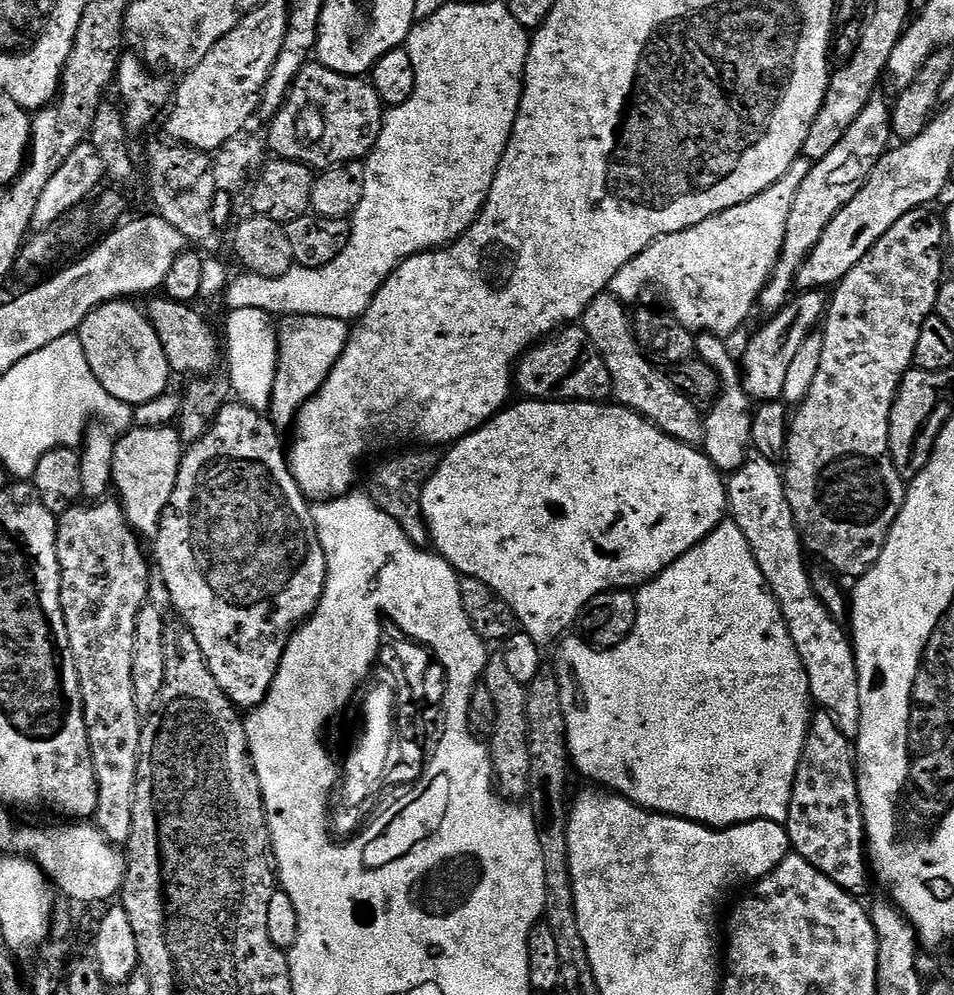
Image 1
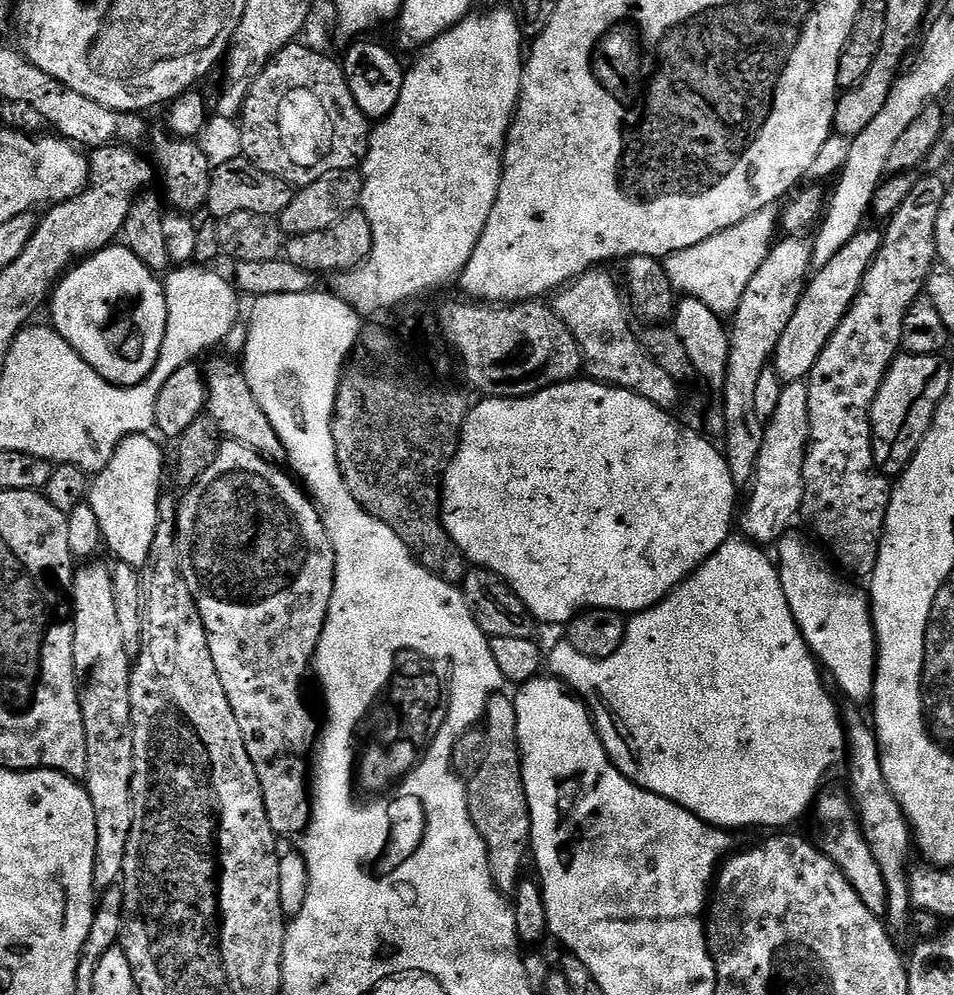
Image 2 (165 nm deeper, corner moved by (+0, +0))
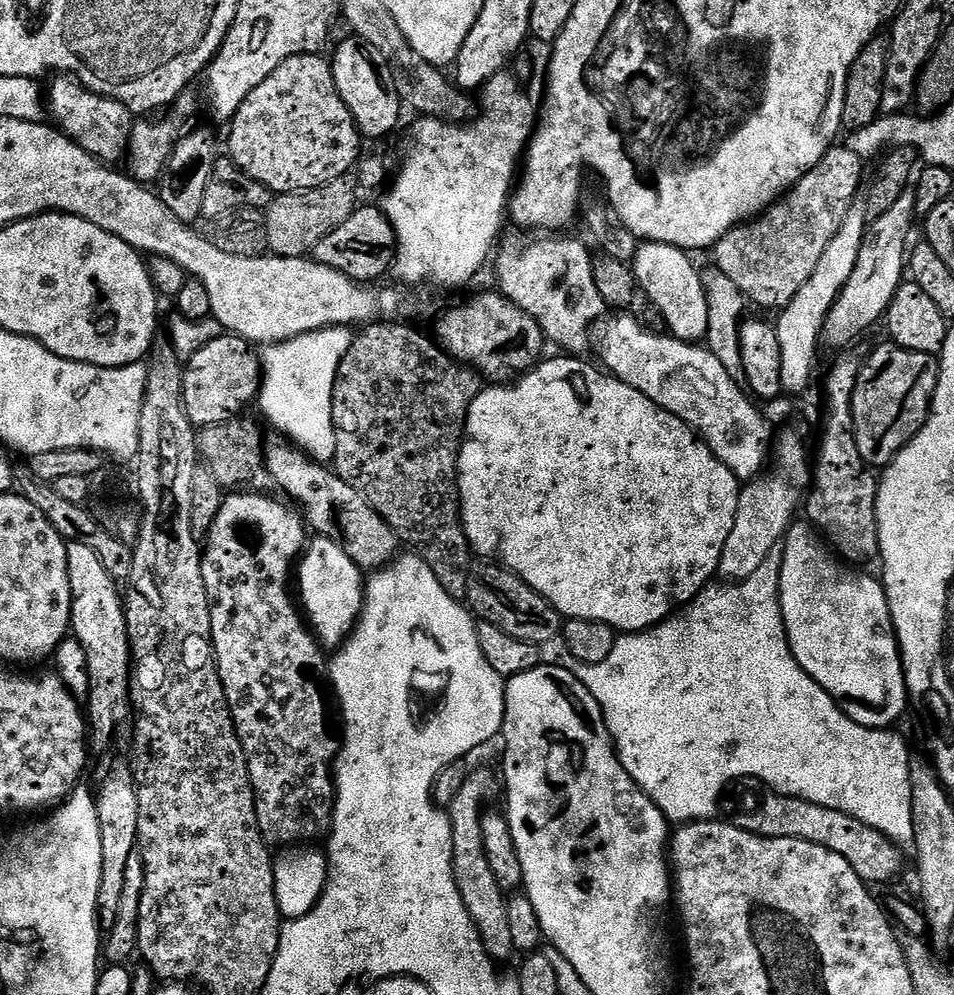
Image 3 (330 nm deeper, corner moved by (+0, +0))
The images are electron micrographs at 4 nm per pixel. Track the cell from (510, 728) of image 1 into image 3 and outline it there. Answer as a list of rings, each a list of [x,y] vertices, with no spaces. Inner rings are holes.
[[[488,768],[473,769],[469,771],[466,782],[462,784],[462,791],[458,798],[454,798],[452,804],[447,805],[446,811],[448,817],[452,820],[452,841],[454,850],[452,851],[452,872],[456,875],[456,885],[462,894],[462,902],[466,902],[466,910],[486,946],[486,950],[492,956],[493,960],[503,962],[514,956],[516,948],[510,934],[510,921],[507,918],[508,900],[506,899],[505,889],[498,886],[498,878],[494,878],[494,870],[490,870],[490,862],[486,862],[486,854],[482,846],[482,830],[480,829],[480,817],[486,811],[484,803],[492,800],[496,796],[496,791],[501,791],[501,783],[493,772]]]

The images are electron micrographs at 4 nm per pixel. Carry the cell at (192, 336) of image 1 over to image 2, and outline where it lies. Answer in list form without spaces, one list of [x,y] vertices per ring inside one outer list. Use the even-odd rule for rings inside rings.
[[[212,360],[206,364],[206,383],[208,386],[207,415],[220,427],[227,439],[242,442],[242,446],[250,446],[259,456],[273,462],[285,459],[284,444],[278,438],[276,425],[266,418],[266,410],[258,402],[254,390],[250,390],[250,382],[244,376],[239,363],[231,364],[228,360]]]

